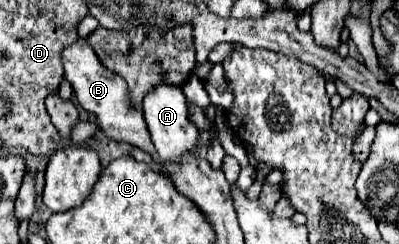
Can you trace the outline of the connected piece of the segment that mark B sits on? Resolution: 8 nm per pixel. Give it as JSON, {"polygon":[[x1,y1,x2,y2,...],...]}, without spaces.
{"polygon":[[77,39,75,43,71,43,69,47,65,47,63,55,63,69,65,69,65,79,71,83,79,105,93,113,101,125,101,131,117,141,125,141,131,145,141,147,143,151,147,151,155,161,163,163,161,159,157,159,153,143,149,139,149,131,145,127,145,119,143,113,133,109,129,103,129,89,127,83,123,83,123,79,115,73,111,73,107,67,103,67,95,55,95,51,91,51,91,45,87,43,87,39]]}

